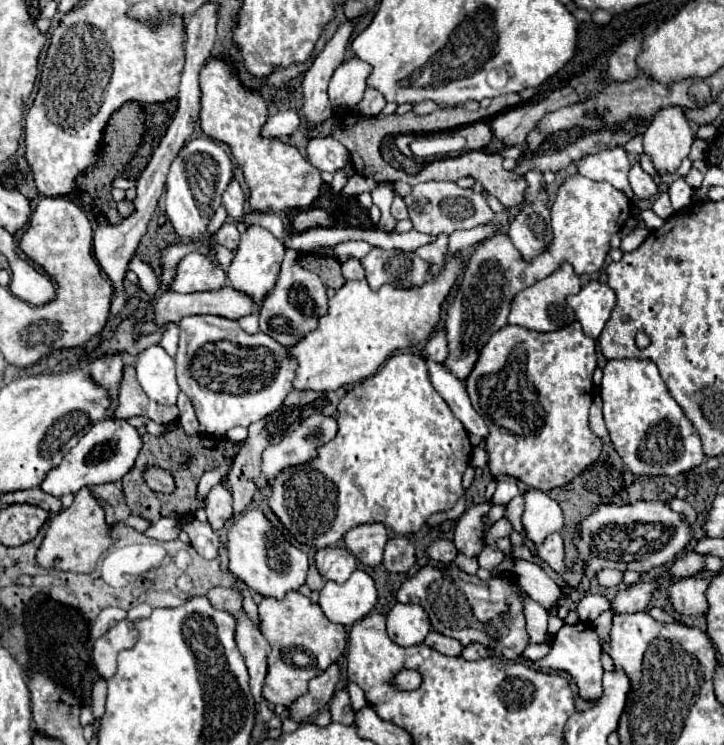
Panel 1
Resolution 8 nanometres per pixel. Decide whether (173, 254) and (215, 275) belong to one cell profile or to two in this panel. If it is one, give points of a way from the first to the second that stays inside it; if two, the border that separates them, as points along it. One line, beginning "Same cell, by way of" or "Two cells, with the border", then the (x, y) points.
Two cells, with the border (168, 291), (168, 287), (170, 286), (170, 283), (172, 282), (174, 276), (174, 269), (176, 268), (176, 265), (187, 254), (200, 250)

